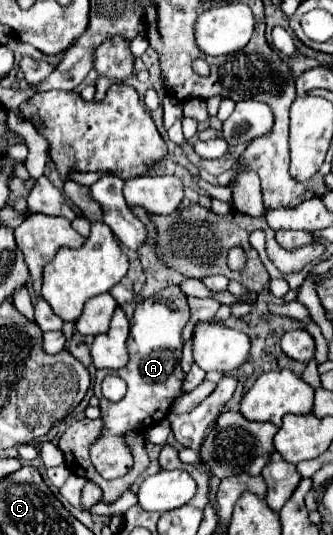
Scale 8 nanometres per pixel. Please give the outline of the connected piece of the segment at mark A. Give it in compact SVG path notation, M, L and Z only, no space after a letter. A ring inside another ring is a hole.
M179 294L177 300L169 298L159 298L151 296L135 306L135 314L131 318L131 332L127 338L127 352L129 352L129 362L123 368L117 370L97 370L95 378L95 396L99 398L99 408L101 408L101 418L103 418L103 434L93 442L91 446L91 462L97 468L97 472L107 478L121 478L125 476L131 466L133 466L133 454L129 444L125 442L125 434L129 430L141 430L149 428L157 422L161 422L169 410L171 402L179 396L181 384L183 384L183 370L181 370L181 330L189 320L189 306L185 296ZM105 376L119 376L127 382L127 394L119 402L109 402L101 394L101 382Z

